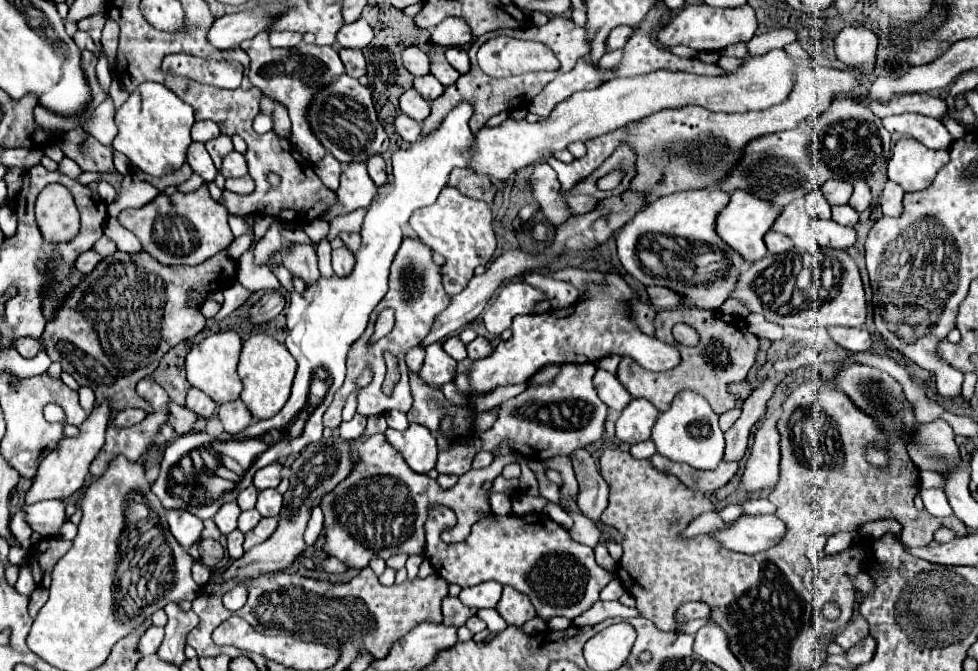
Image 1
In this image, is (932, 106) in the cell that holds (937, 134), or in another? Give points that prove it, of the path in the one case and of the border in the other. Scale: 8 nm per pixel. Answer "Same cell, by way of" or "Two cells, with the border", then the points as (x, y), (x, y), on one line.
Two cells, with the border (882, 120), (884, 119), (884, 117), (901, 115), (902, 113), (921, 113), (922, 115), (927, 115), (928, 117), (941, 118)

